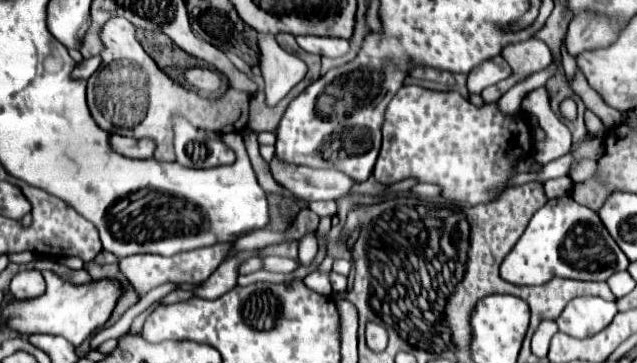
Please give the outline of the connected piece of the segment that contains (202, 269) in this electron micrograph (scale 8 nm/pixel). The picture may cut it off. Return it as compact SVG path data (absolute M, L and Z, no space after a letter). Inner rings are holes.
M216 244L216 246L206 246L206 248L198 248L198 250L190 250L184 254L176 254L176 256L152 256L152 254L138 254L138 256L128 256L122 258L118 262L120 272L126 276L126 280L132 284L132 288L136 290L138 298L142 298L148 290L166 284L166 282L186 282L186 284L200 284L204 282L224 260L224 256L228 254L232 244Z

